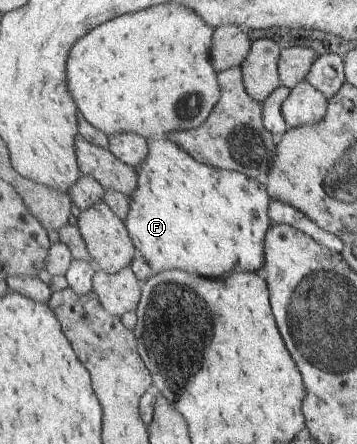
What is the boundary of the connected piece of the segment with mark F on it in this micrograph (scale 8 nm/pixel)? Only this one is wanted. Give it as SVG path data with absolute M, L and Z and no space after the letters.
M150 137L148 139L148 146L149 155L147 159L137 167L139 176L138 186L130 195L130 212L125 222L136 248L148 259L155 273L165 270L182 269L183 271L187 271L187 273L193 273L193 275L217 279L228 276L233 272L241 273L263 270L265 261L265 238L269 228L273 226L268 214L273 199L268 192L265 179L250 178L244 173L226 170L199 161L189 152L186 152L176 141L173 141L171 137Z

